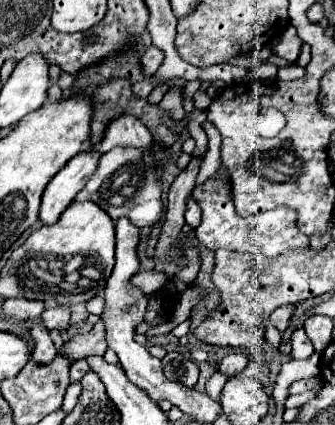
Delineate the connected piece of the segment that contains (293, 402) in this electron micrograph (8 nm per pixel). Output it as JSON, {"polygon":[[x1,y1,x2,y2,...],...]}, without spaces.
{"polygon":[[302,393,302,395,290,395,285,401,285,408,301,408,308,399,316,397,318,393]]}

